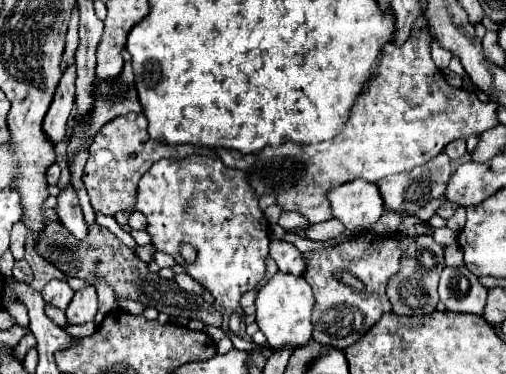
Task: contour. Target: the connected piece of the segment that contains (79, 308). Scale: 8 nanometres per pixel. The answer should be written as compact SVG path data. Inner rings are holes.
M82 287L74 293L74 299L70 301L68 309L66 309L66 317L70 325L80 325L80 323L88 323L94 321L96 315L96 293L94 287Z

